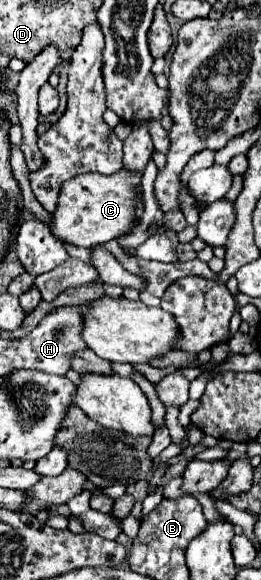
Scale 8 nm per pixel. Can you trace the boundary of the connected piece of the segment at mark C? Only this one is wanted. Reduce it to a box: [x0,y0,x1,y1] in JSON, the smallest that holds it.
[49,168,141,248]

